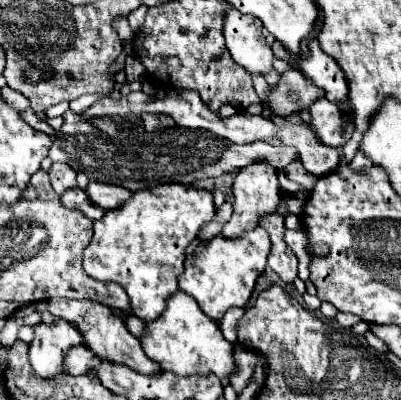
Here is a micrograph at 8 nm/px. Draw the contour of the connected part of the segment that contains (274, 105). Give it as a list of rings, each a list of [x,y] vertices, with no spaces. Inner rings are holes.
[[[289,69],[287,73],[281,75],[277,89],[269,93],[269,105],[273,113],[287,117],[307,109],[313,101],[321,97],[325,97],[321,87],[317,87],[315,83],[309,83],[309,79],[301,75],[301,71]]]

